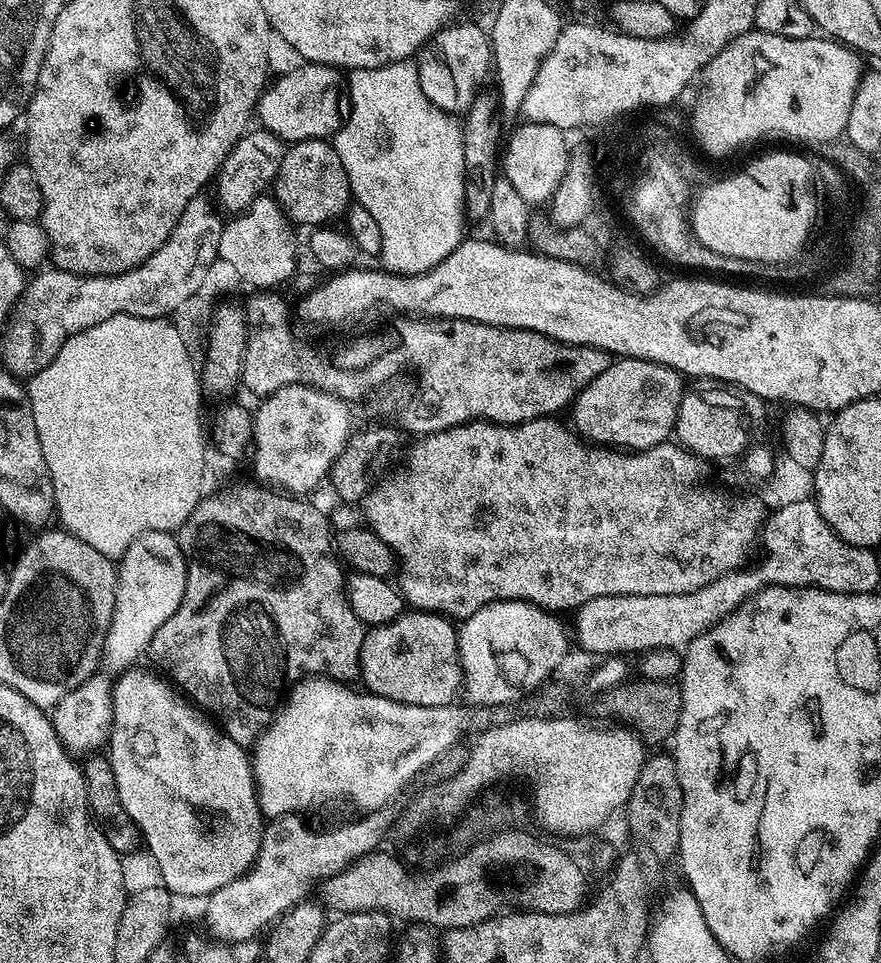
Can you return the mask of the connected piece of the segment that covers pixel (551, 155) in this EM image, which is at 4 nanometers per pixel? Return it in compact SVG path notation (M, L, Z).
M524 122L524 125L508 140L502 148L502 176L512 183L512 188L528 204L551 201L558 182L568 169L570 149L564 141L565 133L549 124Z

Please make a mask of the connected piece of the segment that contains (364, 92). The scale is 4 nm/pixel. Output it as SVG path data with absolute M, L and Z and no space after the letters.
M399 60L381 68L353 68L347 73L347 76L346 100L347 103L348 100L352 103L352 109L349 112L347 109L340 129L334 134L334 147L338 158L342 158L342 167L346 169L346 178L350 182L353 201L361 204L370 214L370 218L374 218L374 222L378 222L378 227L382 229L382 250L378 257L379 263L384 263L381 265L387 271L399 272L402 276L413 276L419 272L430 270L434 266L438 266L438 262L445 260L466 236L466 232L464 232L466 219L463 204L465 180L463 160L464 133L461 125L459 123L455 124L457 121L451 115L441 110L438 106L434 106L434 102L430 102L430 98L426 98L426 94L422 94L419 70L412 60Z

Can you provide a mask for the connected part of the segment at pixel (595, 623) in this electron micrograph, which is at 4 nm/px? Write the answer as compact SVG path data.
M809 499L802 502L795 502L782 506L778 509L773 509L770 513L771 516L767 520L765 526L763 524L760 532L760 546L763 546L764 550L762 556L759 558L758 562L751 566L751 564L745 565L742 568L736 569L734 571L728 571L726 574L720 578L716 578L714 582L707 583L706 586L702 587L701 590L694 590L688 594L668 594L668 595L603 595L602 598L594 598L590 601L584 603L580 608L575 611L574 616L576 616L576 632L574 628L574 638L576 638L581 646L581 648L590 653L598 654L597 656L605 655L627 655L628 652L640 652L639 654L647 653L651 650L674 650L677 652L683 651L687 648L688 644L694 640L694 638L701 636L702 633L708 632L709 629L715 627L720 621L727 619L736 609L742 607L745 602L752 596L756 596L757 593L763 591L765 588L771 587L786 587L786 588L823 588L830 586L830 556L826 558L826 552L834 552L834 546L836 546L836 534L833 532L832 528L822 518L821 512L818 510L815 501Z

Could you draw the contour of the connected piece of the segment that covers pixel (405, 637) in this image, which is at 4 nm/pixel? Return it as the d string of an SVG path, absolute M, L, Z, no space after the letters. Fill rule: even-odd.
M408 610L389 624L369 627L362 642L360 676L364 680L363 687L371 695L390 698L394 702L410 706L453 703L465 683L457 625L439 612Z

